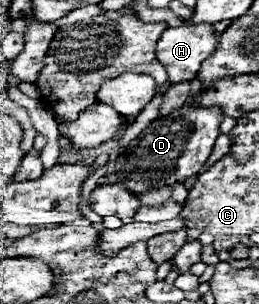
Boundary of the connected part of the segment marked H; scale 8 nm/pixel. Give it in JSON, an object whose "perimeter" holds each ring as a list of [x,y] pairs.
{"perimeter":[[[184,21],[180,27],[168,27],[162,33],[162,39],[156,43],[156,57],[158,61],[166,67],[170,83],[180,83],[180,81],[190,81],[196,77],[202,61],[210,57],[220,45],[220,33],[214,31],[214,25],[210,23],[190,23]]]}

